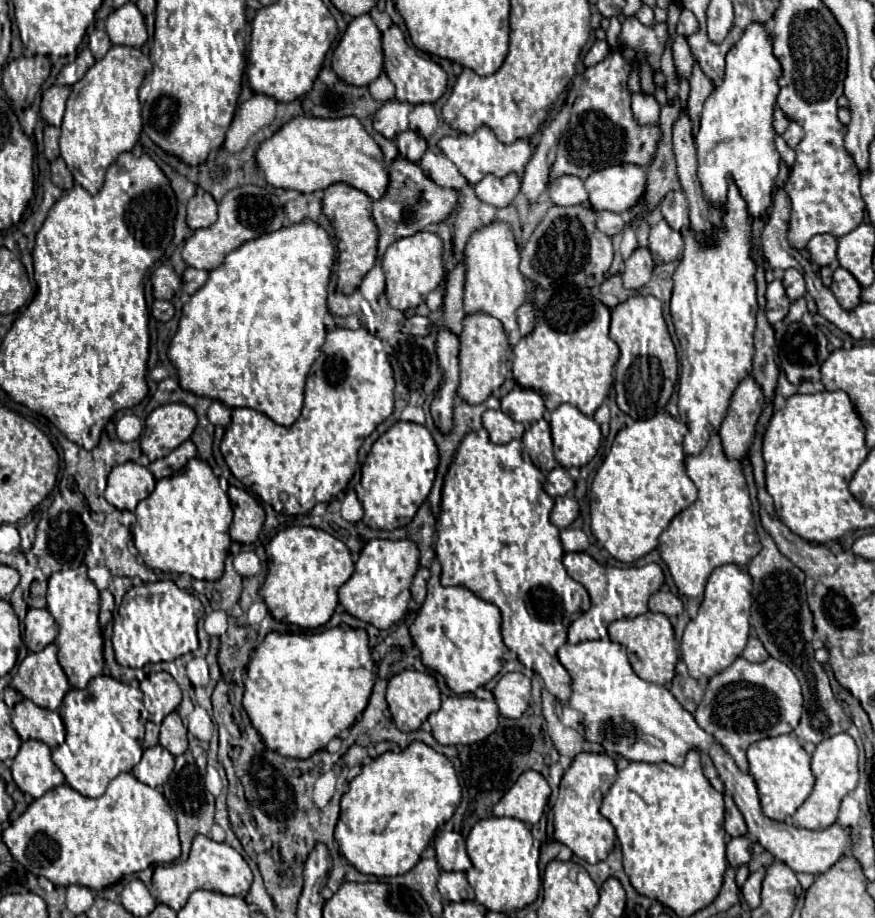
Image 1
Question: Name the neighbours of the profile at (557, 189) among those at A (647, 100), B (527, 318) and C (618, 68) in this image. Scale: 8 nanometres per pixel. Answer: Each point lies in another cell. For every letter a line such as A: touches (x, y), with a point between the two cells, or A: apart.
A: apart
B: apart
C: touches (568, 174)

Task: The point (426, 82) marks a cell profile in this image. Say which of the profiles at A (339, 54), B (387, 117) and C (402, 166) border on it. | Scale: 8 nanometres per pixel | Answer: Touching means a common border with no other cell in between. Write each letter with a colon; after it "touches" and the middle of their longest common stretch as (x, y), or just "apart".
A: touches (382, 52)
B: touches (404, 101)
C: apart

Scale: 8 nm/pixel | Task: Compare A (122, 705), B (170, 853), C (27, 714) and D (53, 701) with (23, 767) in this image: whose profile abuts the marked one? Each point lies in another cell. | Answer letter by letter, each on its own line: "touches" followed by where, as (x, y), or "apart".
A: touches (57, 766)
B: touches (49, 790)
C: touches (39, 741)
D: apart

